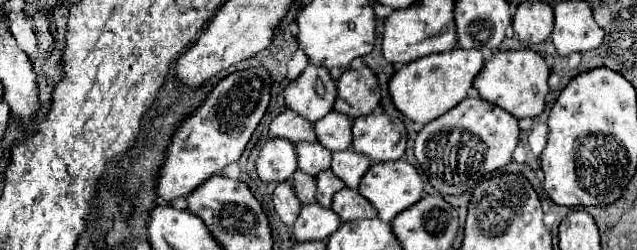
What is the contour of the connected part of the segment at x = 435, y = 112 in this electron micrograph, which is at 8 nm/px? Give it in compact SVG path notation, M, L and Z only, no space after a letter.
M451 49L445 53L427 55L423 59L417 59L413 63L407 63L399 67L393 77L389 79L389 93L391 101L407 119L413 123L429 123L449 109L453 109L457 103L461 103L467 95L467 89L471 87L475 75L483 67L483 55L477 49Z

